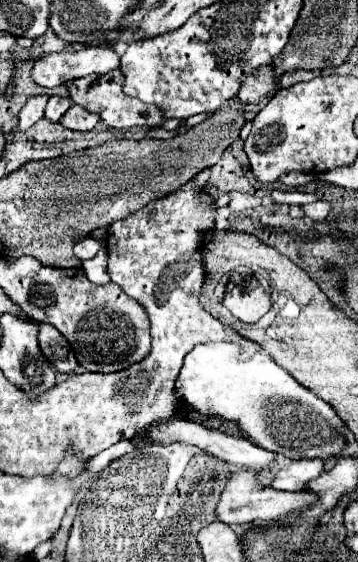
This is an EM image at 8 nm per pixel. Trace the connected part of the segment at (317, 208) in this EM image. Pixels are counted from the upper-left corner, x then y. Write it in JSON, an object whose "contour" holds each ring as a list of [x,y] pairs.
{"contour":[[[316,200],[316,202],[304,206],[304,216],[308,216],[310,220],[326,220],[330,208],[332,208],[330,202],[326,202],[326,200]]]}

